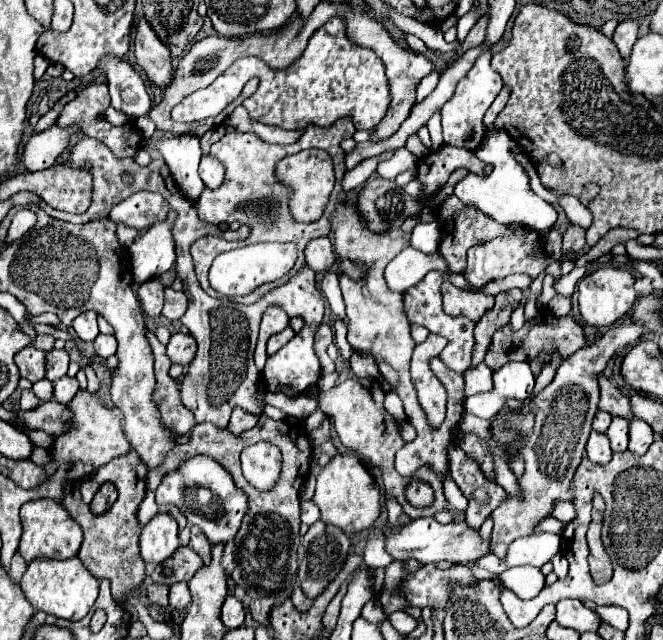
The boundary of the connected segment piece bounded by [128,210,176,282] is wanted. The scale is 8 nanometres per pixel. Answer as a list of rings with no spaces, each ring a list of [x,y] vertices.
[[[170,210],[166,221],[150,226],[128,248],[132,260],[132,272],[138,282],[146,282],[172,268],[176,256],[174,256],[174,240],[170,236],[170,226],[175,219],[176,213]]]

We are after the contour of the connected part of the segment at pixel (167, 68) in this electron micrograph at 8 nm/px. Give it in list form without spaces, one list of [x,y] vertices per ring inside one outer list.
[[[144,18],[136,28],[134,48],[136,48],[136,62],[144,68],[150,82],[156,84],[160,90],[166,90],[166,84],[170,84],[170,78],[174,74],[170,50],[166,48],[166,44],[158,42],[156,32]]]

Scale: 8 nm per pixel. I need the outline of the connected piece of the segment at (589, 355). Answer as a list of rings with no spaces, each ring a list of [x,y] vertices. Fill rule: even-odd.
[[[624,322],[616,328],[610,326],[598,342],[568,356],[560,364],[554,380],[532,400],[530,410],[536,412],[534,434],[530,438],[522,438],[524,444],[520,450],[526,462],[526,472],[522,478],[518,478],[524,500],[514,500],[508,496],[508,500],[500,504],[492,514],[494,526],[490,550],[499,558],[506,556],[508,546],[514,538],[532,534],[538,520],[550,516],[554,500],[570,500],[568,486],[574,470],[584,456],[584,446],[592,430],[592,418],[598,412],[600,392],[596,378],[606,368],[614,352],[626,348],[628,344],[636,344],[644,334],[646,326],[638,322]]]

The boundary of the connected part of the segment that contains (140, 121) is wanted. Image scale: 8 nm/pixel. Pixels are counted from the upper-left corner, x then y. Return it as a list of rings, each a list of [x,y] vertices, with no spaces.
[[[147,116],[140,117],[136,120],[136,127],[145,139],[150,138],[155,132],[155,124]]]

